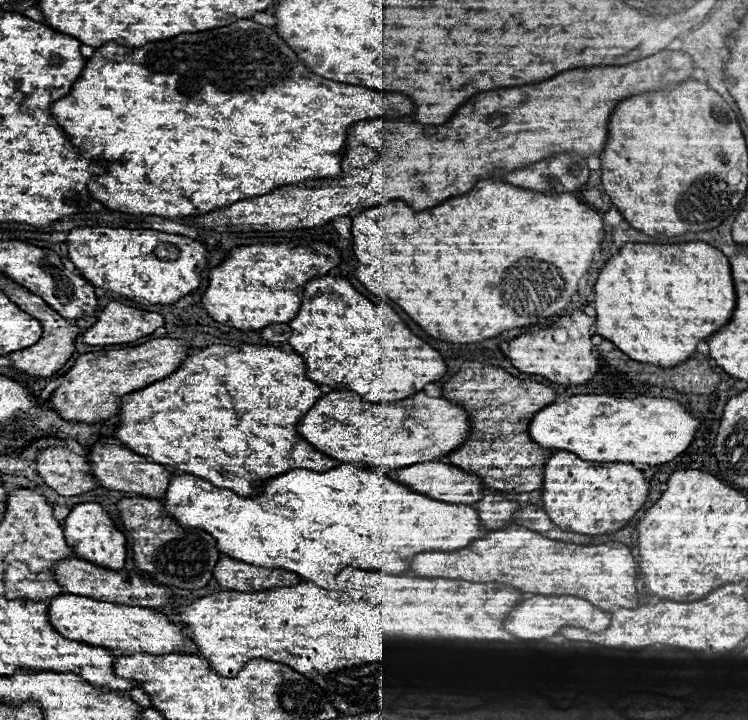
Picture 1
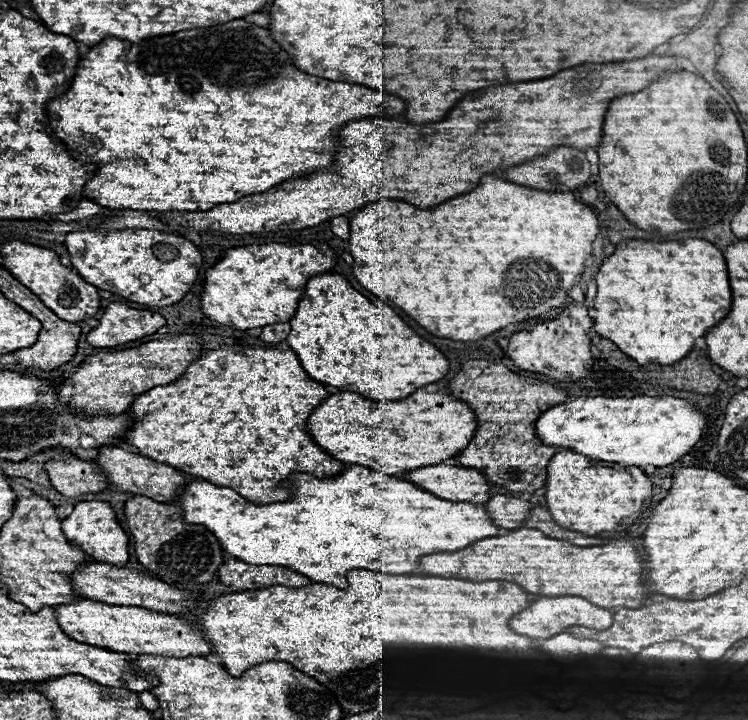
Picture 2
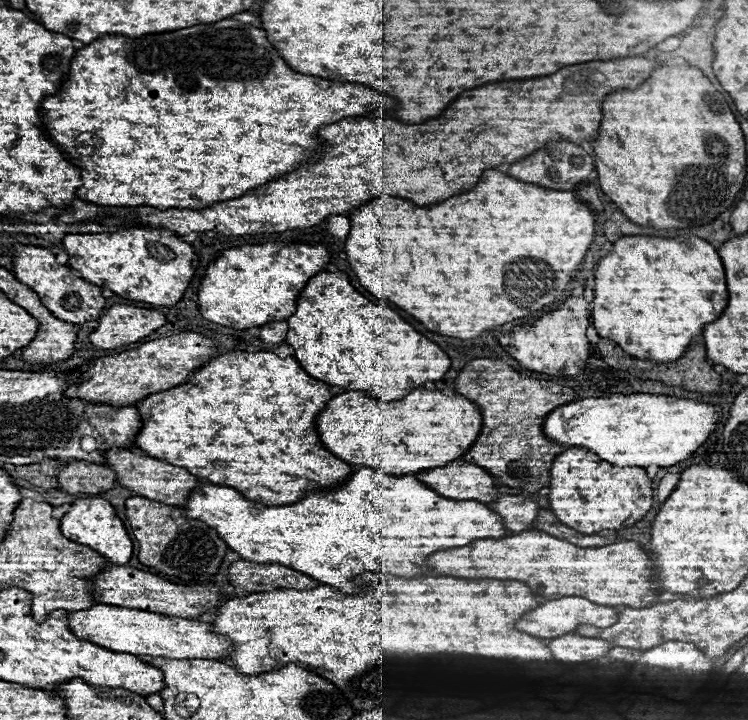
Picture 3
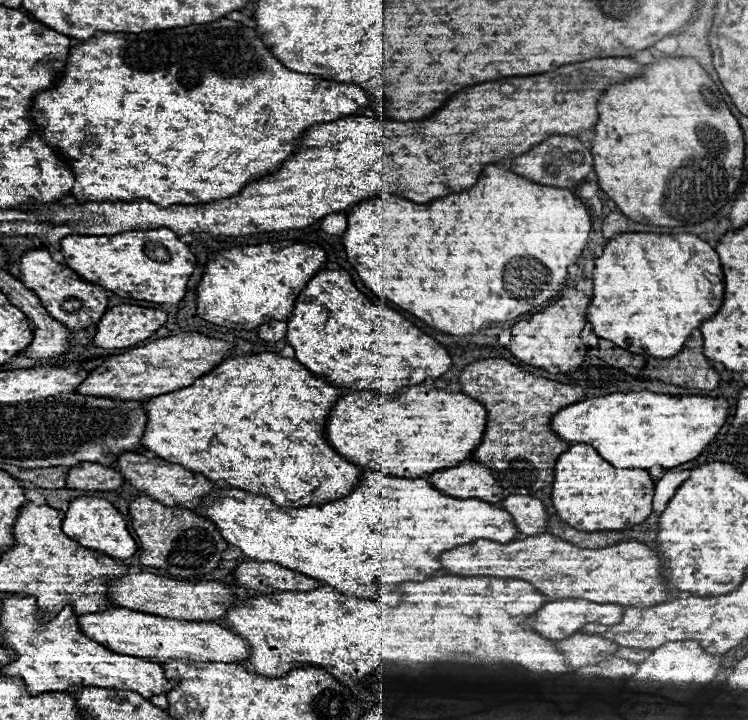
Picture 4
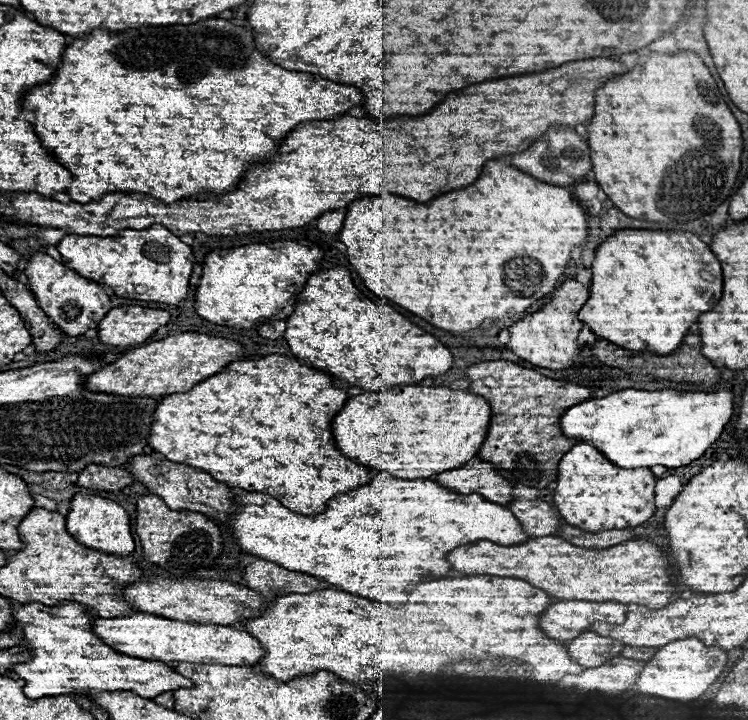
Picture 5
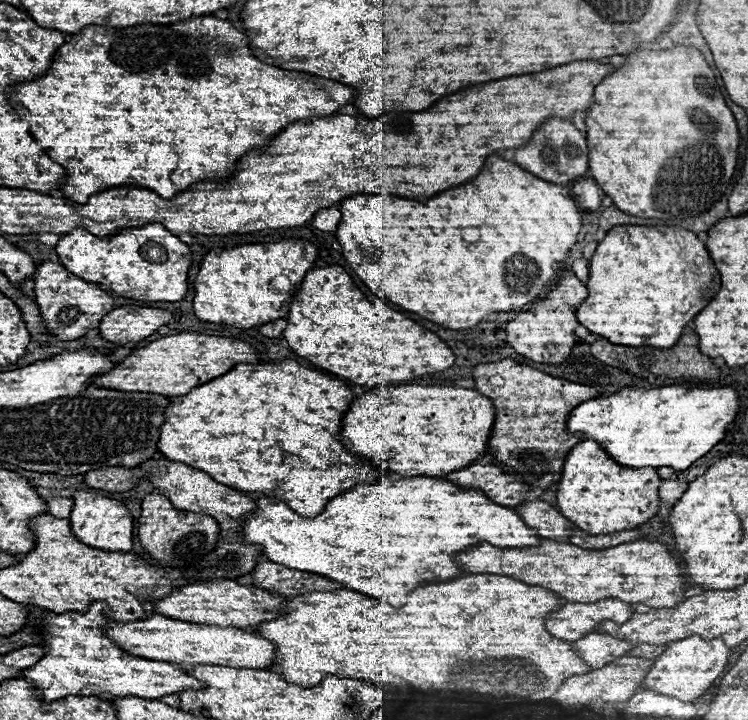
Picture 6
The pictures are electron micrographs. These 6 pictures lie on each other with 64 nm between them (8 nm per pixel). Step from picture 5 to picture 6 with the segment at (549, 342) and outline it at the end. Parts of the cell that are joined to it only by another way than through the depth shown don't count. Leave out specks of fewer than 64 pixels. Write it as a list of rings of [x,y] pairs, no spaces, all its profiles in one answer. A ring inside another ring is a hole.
[[[570,270],[562,272],[560,282],[548,292],[544,300],[540,300],[532,310],[520,312],[506,324],[504,330],[508,334],[508,344],[532,362],[562,364],[572,354],[572,348],[578,342],[574,336],[576,326],[580,326],[580,322],[576,320],[576,308],[586,300],[586,296],[588,288]]]

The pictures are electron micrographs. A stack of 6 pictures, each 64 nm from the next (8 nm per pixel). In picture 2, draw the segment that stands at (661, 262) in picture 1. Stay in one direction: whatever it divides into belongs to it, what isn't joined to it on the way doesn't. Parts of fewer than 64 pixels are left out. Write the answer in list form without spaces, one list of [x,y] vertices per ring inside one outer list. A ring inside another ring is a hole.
[[[688,238],[686,242],[648,242],[648,240],[622,240],[616,246],[616,252],[612,256],[608,256],[604,260],[604,264],[600,266],[598,274],[596,274],[596,284],[598,284],[598,294],[594,300],[594,308],[596,308],[596,318],[594,318],[594,330],[602,336],[612,340],[626,356],[632,356],[638,364],[646,364],[646,362],[654,362],[654,364],[674,364],[680,362],[682,358],[686,358],[690,354],[690,350],[694,348],[696,338],[702,338],[708,334],[710,328],[714,328],[716,324],[720,324],[726,314],[730,312],[732,306],[732,292],[730,292],[730,282],[728,282],[728,270],[726,270],[726,260],[724,254],[712,246],[706,240],[700,238]]]

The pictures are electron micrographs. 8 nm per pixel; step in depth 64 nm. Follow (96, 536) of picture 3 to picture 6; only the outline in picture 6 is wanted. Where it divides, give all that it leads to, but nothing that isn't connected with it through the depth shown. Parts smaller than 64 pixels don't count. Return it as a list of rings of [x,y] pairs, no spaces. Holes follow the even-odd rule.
[[[78,490],[74,496],[74,508],[70,514],[72,534],[86,546],[108,550],[108,552],[130,552],[132,550],[132,514],[118,500],[96,496],[92,492]]]

